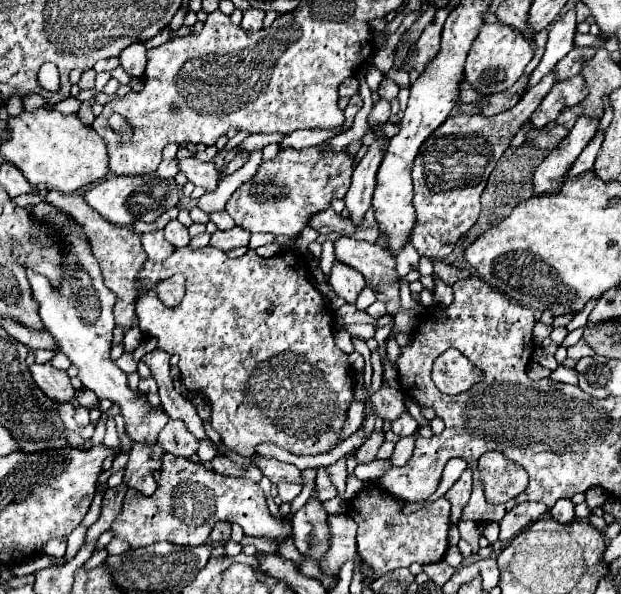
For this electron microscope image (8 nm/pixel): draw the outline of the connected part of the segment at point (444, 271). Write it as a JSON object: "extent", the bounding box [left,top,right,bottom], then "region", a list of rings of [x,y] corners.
{"extent":[434,261,470,285],"region":[[[434,261],[434,275],[446,285],[454,285],[458,279],[466,279],[470,275],[468,269],[456,269],[444,261]]]}

